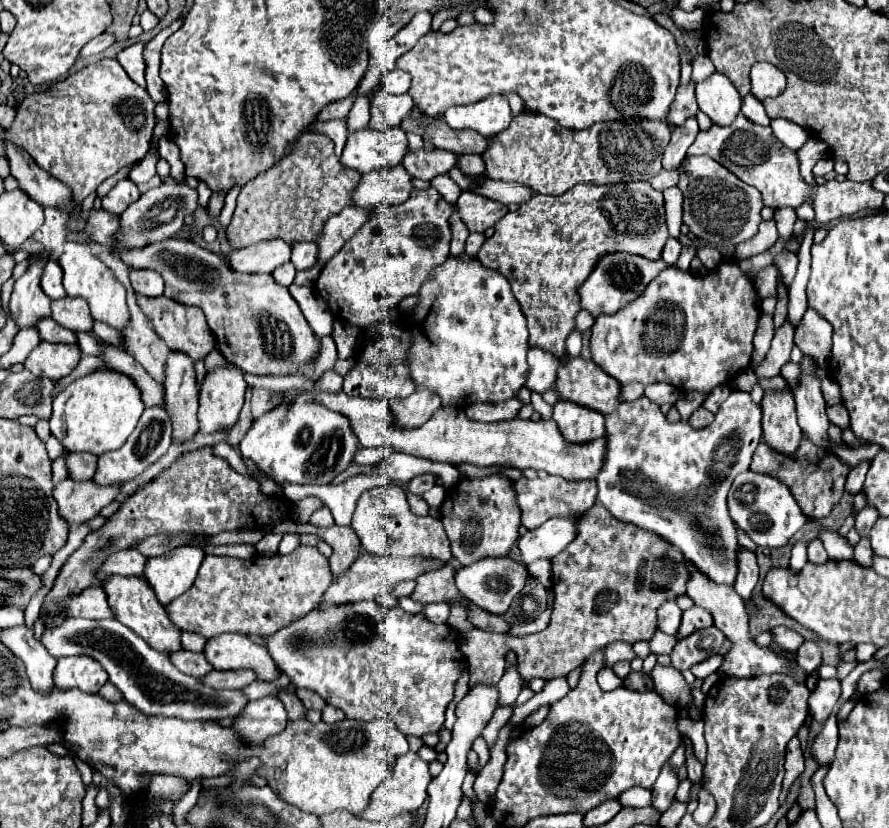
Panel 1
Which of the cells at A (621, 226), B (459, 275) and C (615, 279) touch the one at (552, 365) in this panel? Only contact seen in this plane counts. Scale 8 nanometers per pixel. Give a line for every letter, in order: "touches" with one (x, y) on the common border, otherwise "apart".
A: touches (547, 351)
B: touches (528, 366)
C: apart

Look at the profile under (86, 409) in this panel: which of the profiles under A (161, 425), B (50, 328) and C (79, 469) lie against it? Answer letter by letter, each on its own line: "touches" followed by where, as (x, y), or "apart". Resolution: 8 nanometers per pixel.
A: touches (126, 438)
B: apart
C: touches (86, 452)

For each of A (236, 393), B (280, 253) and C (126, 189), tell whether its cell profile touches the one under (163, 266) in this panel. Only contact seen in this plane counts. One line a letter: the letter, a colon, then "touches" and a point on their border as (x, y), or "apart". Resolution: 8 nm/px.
A: touches (236, 365)
B: touches (243, 272)
C: touches (110, 212)

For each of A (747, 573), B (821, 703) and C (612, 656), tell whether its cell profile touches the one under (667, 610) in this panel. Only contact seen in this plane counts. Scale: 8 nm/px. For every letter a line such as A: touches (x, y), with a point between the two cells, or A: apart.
A: apart
B: apart
C: apart

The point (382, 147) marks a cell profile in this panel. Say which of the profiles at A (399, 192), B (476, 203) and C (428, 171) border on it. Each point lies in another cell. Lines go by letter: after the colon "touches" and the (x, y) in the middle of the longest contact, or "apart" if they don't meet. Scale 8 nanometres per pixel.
A: touches (380, 168)
B: apart
C: touches (404, 156)

